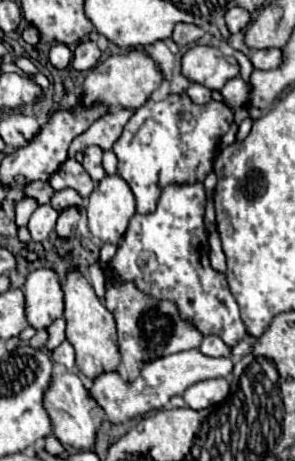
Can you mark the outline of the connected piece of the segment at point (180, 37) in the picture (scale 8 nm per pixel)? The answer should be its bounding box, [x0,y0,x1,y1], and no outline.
[173,24,203,46]

